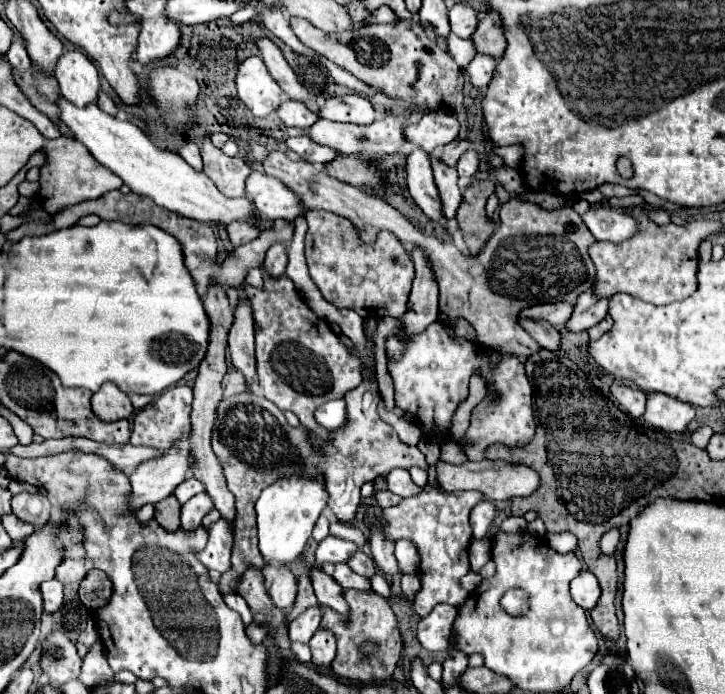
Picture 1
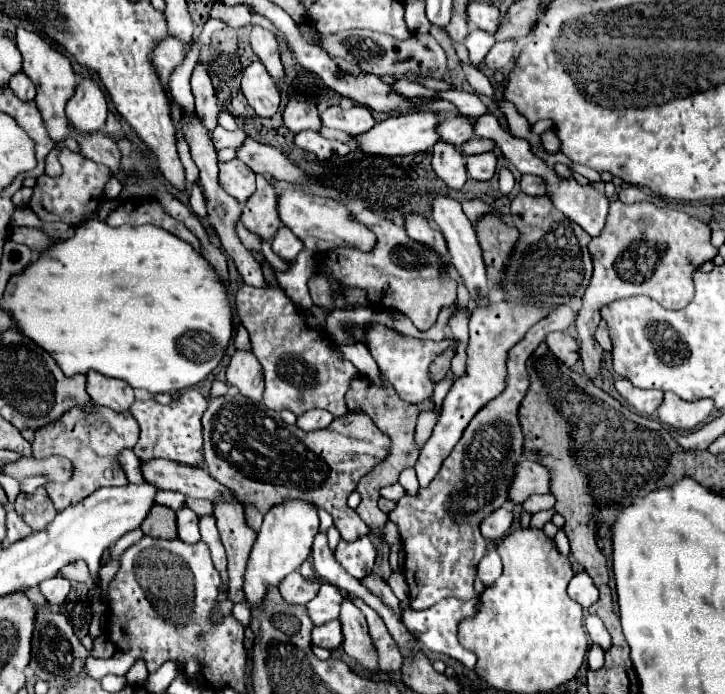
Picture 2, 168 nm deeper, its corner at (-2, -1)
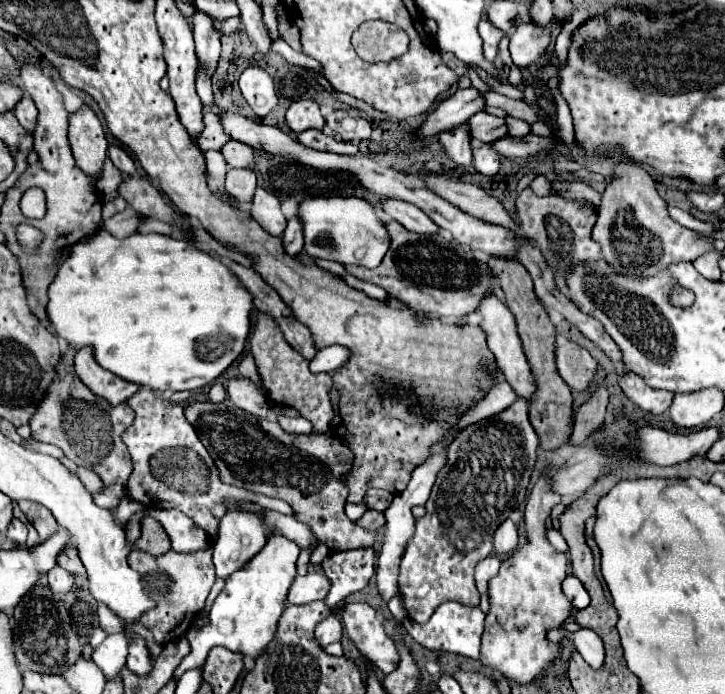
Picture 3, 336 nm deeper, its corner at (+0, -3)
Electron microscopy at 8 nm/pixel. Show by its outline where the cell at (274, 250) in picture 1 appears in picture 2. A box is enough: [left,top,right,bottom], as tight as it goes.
[272,225,304,261]

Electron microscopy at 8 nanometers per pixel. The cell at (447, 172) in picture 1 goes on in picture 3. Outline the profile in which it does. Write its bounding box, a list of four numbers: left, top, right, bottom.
[438,123,472,167]

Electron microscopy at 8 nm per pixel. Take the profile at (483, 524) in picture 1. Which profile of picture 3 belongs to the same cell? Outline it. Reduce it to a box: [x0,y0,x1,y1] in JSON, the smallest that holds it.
[492,519,518,553]

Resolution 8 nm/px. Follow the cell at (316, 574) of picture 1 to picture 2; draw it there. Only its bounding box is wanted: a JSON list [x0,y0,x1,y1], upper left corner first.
[340,599,378,673]

